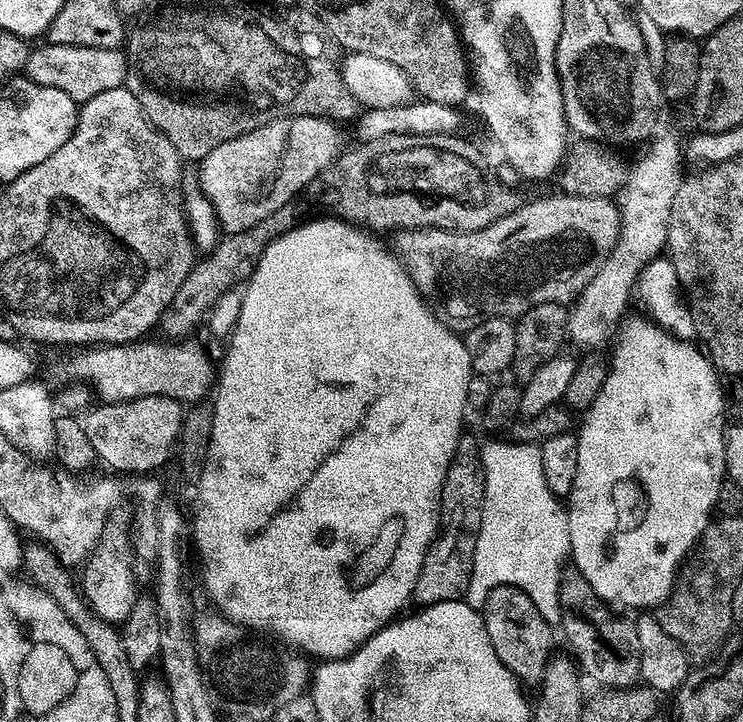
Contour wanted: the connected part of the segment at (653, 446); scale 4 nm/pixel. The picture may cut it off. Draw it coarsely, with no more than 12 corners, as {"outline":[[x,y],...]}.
{"outline":[[619,325],[578,424],[571,563],[652,610],[713,519],[724,392]]}

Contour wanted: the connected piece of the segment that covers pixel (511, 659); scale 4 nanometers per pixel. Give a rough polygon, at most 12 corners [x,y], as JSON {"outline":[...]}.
{"outline":[[520,588],[490,590],[482,615],[498,658],[544,679],[553,629]]}

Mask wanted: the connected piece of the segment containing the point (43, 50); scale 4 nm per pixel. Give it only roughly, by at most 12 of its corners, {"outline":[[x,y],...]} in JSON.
{"outline":[[45,43],[27,77],[78,104],[127,79],[118,48]]}

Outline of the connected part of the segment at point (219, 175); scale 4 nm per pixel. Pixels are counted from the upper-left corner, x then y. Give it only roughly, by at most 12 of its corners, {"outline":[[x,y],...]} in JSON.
{"outline":[[283,116],[199,161],[225,233],[295,196],[341,151],[337,125]]}

